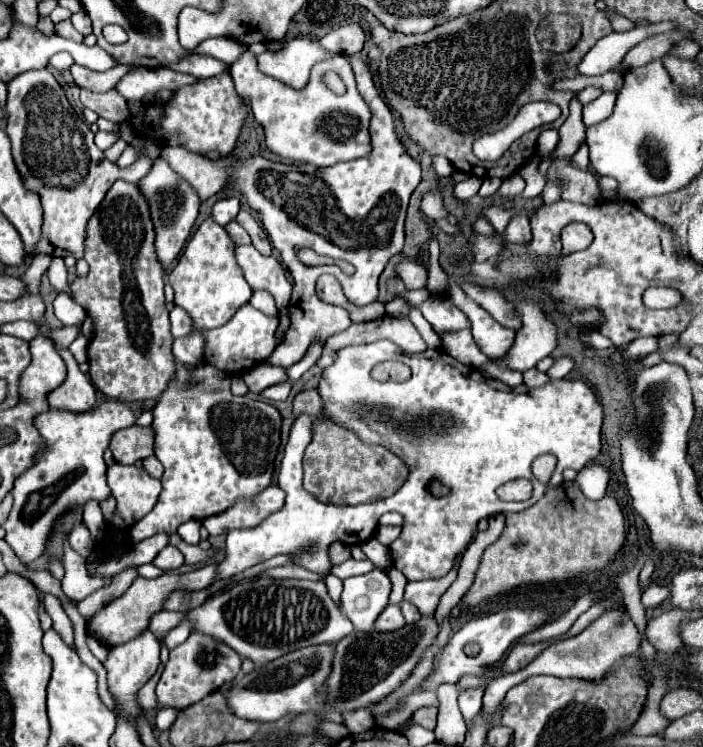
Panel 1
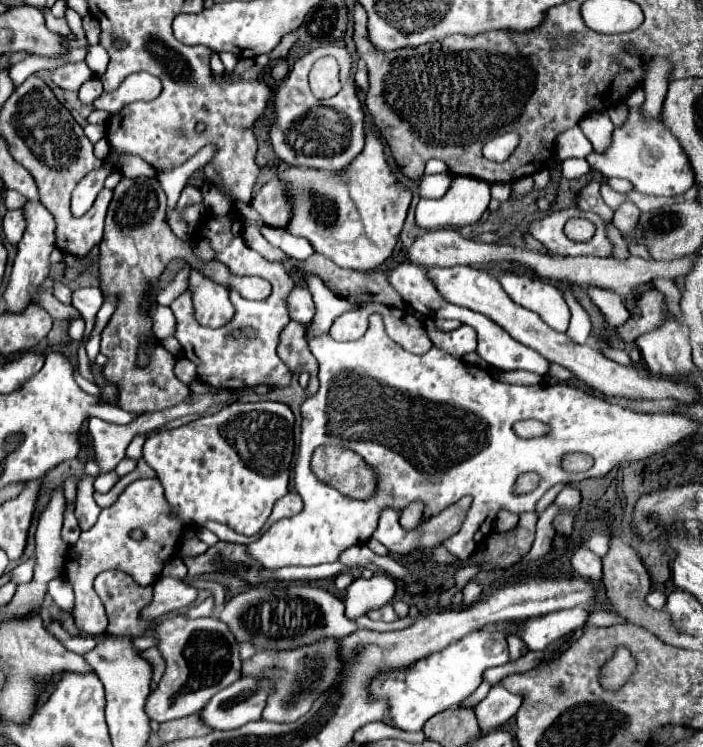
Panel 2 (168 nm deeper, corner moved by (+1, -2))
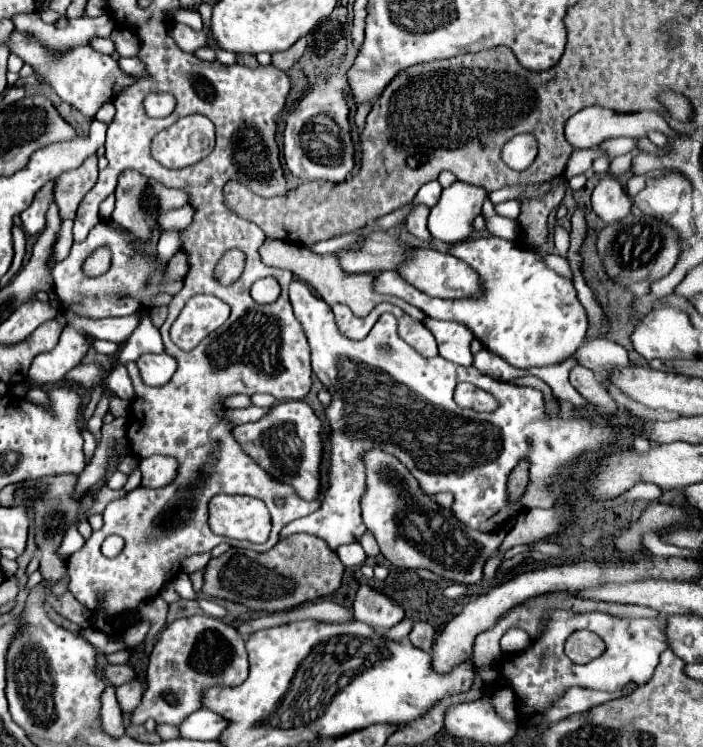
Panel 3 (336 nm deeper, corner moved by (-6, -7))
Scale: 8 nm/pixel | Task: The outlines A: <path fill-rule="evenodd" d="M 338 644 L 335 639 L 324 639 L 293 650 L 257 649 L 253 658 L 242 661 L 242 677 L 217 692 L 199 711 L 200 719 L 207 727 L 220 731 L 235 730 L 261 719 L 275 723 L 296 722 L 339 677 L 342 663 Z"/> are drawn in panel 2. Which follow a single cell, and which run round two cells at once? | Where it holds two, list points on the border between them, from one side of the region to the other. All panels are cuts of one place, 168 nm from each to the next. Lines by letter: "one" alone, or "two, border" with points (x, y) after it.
A: two, border (242, 677), (268, 676), (273, 680), (273, 689), (263, 706), (262, 718)

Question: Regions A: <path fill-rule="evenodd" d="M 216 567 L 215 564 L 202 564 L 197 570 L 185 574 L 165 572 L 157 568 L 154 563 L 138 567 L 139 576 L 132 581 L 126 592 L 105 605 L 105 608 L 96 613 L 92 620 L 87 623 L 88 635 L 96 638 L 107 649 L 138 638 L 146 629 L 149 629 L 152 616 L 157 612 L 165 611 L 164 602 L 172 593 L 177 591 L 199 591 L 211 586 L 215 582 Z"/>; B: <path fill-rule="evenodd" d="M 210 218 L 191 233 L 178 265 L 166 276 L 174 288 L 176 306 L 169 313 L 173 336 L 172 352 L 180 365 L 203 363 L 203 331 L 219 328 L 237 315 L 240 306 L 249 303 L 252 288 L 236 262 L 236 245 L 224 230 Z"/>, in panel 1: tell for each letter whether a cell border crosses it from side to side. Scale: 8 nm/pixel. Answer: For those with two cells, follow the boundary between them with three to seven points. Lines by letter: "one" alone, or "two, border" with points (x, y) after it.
A: two, border (166, 572), (152, 578), (139, 576)
B: two, border (176, 305), (179, 305), (189, 315), (193, 322), (194, 331), (189, 335), (173, 338)

